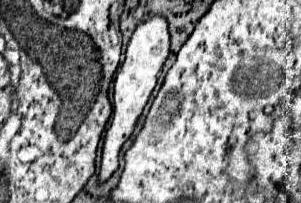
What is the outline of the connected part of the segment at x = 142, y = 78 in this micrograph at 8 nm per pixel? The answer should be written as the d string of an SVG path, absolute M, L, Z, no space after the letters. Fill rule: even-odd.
M151 18L143 24L137 26L129 46L123 64L117 70L115 76L115 88L113 88L113 116L111 116L111 126L107 130L107 136L103 140L103 158L101 158L101 170L99 170L99 180L97 182L107 182L107 178L119 168L119 152L121 146L129 140L133 134L133 128L157 84L157 74L161 72L165 60L169 56L169 30L165 18Z

